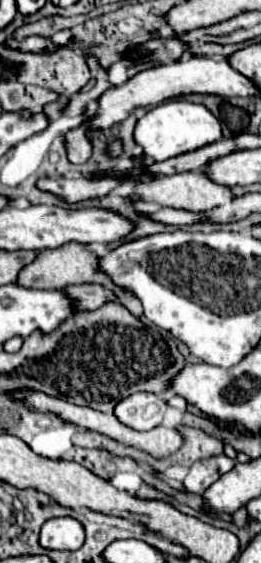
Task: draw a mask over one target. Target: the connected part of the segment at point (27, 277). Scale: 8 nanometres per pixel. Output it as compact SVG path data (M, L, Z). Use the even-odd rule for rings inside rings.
M66 243L56 249L38 251L36 259L32 263L24 265L16 279L16 285L28 287L28 289L62 289L66 285L82 285L82 283L98 283L98 285L110 289L128 311L138 318L142 316L143 307L140 300L134 295L126 295L126 291L122 291L120 287L114 287L114 283L110 283L110 279L106 279L106 275L102 275L98 271L98 257L88 253L84 249L84 245L80 245L80 243Z

